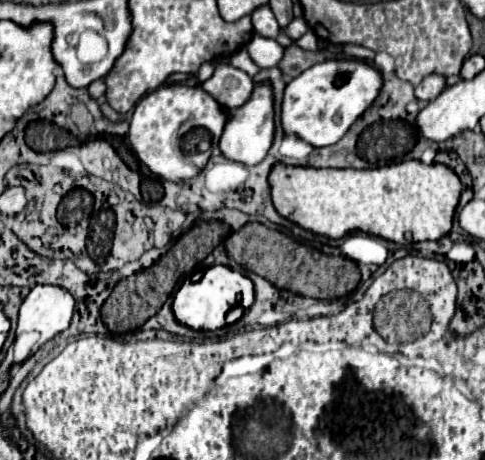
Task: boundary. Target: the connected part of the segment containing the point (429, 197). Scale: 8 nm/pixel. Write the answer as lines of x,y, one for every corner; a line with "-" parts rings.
421,161
361,171
275,165
269,183
277,213
305,231
329,239
363,231
397,245
445,237
451,231
461,197
461,181
447,165
423,165

